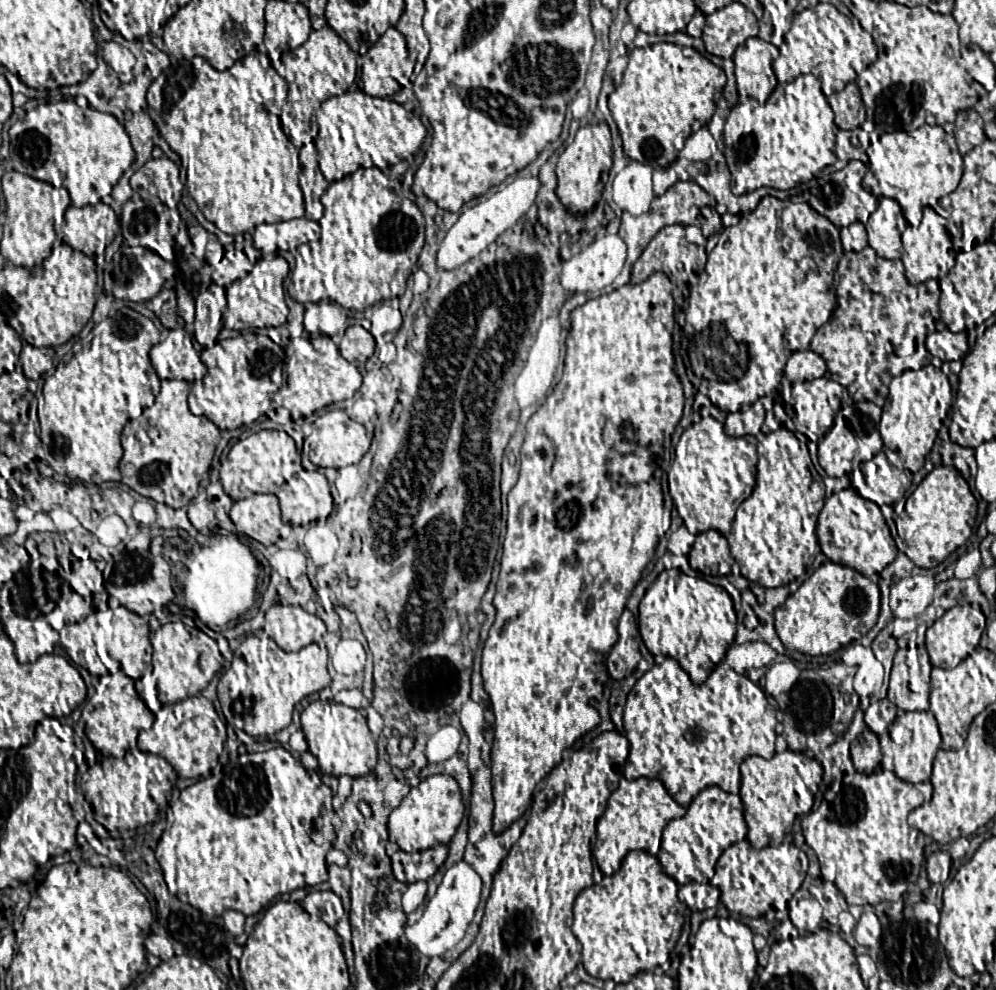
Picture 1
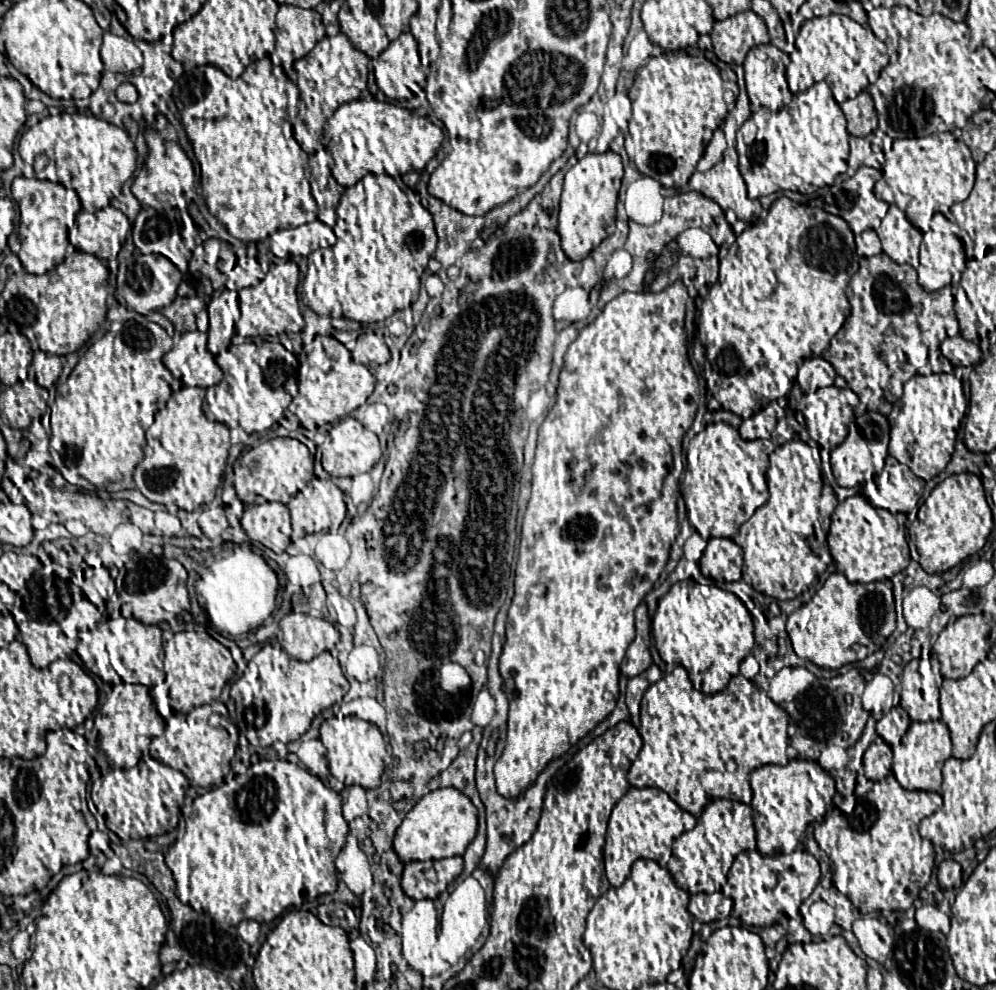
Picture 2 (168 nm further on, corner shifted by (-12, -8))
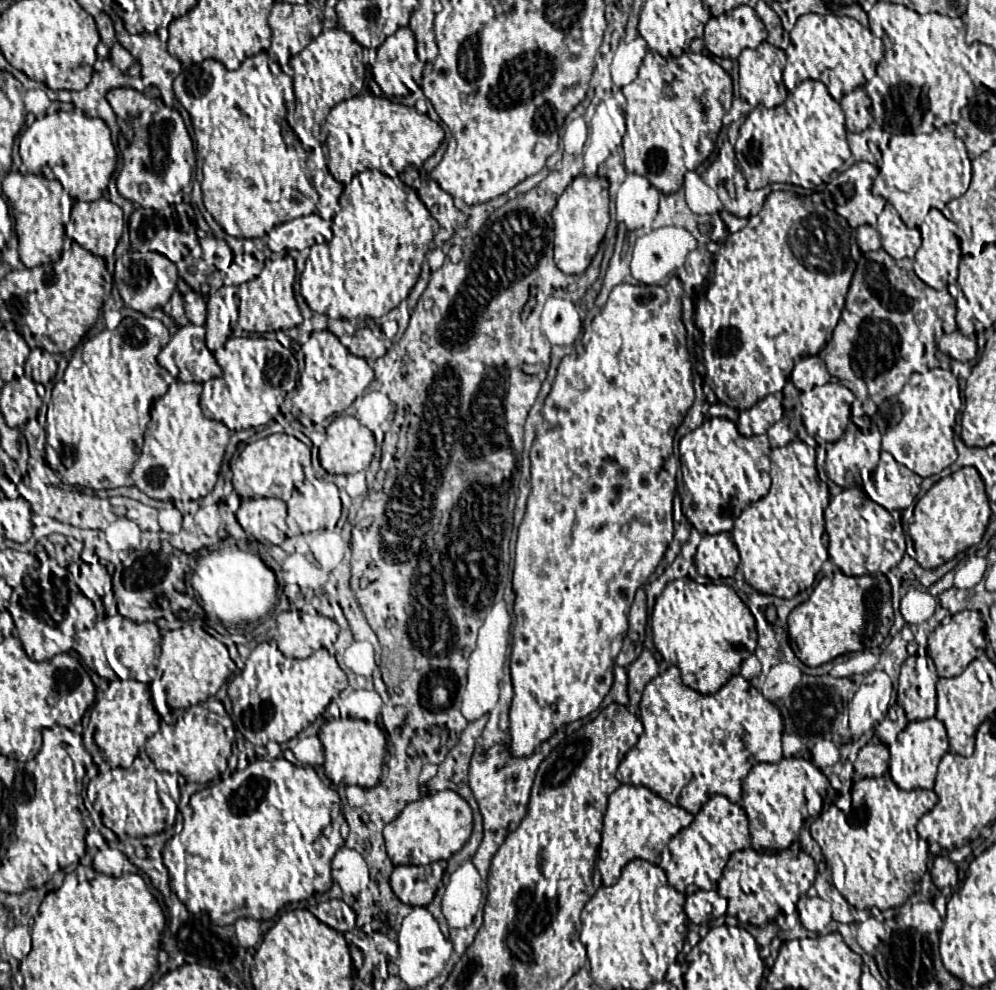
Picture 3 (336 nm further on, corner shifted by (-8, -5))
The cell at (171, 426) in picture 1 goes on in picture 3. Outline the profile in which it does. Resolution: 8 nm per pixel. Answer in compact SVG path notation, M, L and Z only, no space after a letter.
M174 381L166 395L152 406L150 423L144 433L140 459L130 477L134 485L152 499L188 501L208 495L218 479L224 449L230 441L230 429L224 423L206 419L200 409L200 383Z

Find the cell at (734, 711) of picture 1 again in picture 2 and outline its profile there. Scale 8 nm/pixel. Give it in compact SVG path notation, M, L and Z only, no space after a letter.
M678 666L672 674L652 684L640 704L640 736L644 746L632 762L628 782L636 788L656 786L678 806L696 818L704 806L716 798L730 798L750 804L750 772L764 764L788 764L786 748L789 716L776 706L766 690L758 688L742 674L718 694L694 690L688 672Z

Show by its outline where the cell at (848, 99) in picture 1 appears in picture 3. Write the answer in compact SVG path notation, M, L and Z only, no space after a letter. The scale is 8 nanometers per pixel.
M862 87L844 95L840 105L842 105L842 111L846 115L846 129L848 131L860 133L860 131L868 129L873 122L871 100Z

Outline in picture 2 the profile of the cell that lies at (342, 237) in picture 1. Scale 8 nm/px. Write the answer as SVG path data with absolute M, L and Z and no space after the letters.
M368 174L356 186L346 188L336 214L338 220L334 228L316 220L294 229L278 230L269 238L270 251L275 256L302 255L308 259L308 270L302 280L302 302L320 316L347 318L356 322L380 322L416 302L420 276L424 274L438 244L432 216L422 206L418 193L407 187L405 192L398 181L388 174Z

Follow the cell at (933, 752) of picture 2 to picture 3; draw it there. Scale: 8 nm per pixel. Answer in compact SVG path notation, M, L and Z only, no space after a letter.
M936 717L924 721L908 721L906 729L898 734L897 740L886 746L890 752L889 773L900 789L912 791L934 787L938 763L948 753L948 737L945 727L942 727L942 721L938 721Z

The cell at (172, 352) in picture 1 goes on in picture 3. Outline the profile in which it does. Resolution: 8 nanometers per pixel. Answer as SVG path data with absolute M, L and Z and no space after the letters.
M184 325L160 351L158 363L180 381L204 383L222 375L214 355L204 343L204 327Z

